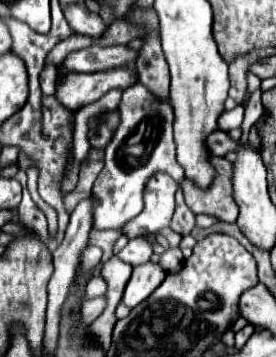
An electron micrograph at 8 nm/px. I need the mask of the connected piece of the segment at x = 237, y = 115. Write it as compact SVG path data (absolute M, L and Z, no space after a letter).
M237 105L233 111L225 111L219 117L219 129L223 129L223 131L235 129L241 125L241 121L243 121L243 105Z

